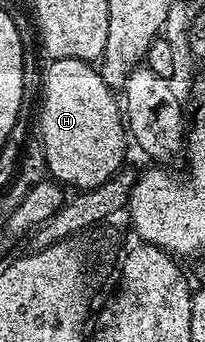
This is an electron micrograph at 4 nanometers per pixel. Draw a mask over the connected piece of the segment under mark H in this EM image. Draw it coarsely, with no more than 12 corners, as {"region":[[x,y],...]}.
{"region":[[51,59],[36,135],[79,192],[127,162],[119,96],[94,63]]}

